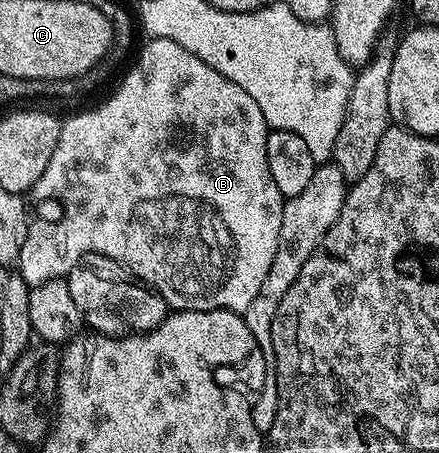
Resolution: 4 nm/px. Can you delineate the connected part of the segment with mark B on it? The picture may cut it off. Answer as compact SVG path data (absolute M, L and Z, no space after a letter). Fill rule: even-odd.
M159 37L145 43L147 45L139 51L134 66L123 75L122 82L115 87L114 94L107 101L100 102L95 109L86 109L83 113L62 121L60 143L56 143L56 151L52 151L52 159L48 159L48 167L44 167L44 175L40 175L32 190L38 201L59 201L62 215L56 221L35 220L25 230L18 246L16 271L26 280L27 285L43 285L45 281L65 278L70 268L78 264L86 254L98 253L118 262L143 285L155 289L171 310L227 309L233 313L245 314L248 303L252 303L252 299L256 299L256 291L260 291L260 283L264 283L264 275L268 275L268 267L272 267L272 259L276 259L284 204L283 195L273 182L266 158L268 126L264 111L256 107L256 99L252 99L248 91L236 87L232 79L224 79L224 75L208 67L204 59L196 59L192 51L184 51L180 43Z

